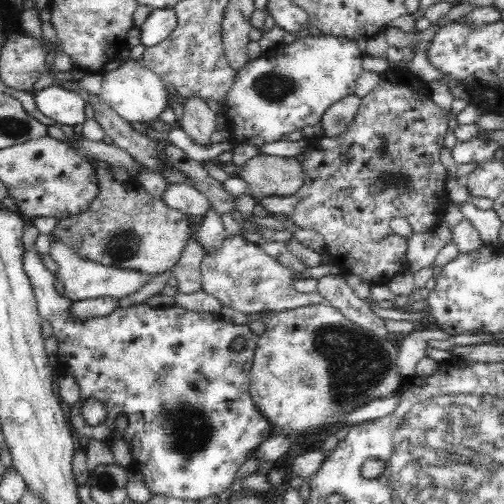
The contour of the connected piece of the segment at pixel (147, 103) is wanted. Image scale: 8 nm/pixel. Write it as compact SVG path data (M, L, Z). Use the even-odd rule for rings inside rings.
M131 58L121 62L118 67L106 73L101 83L102 100L110 105L124 120L134 122L148 122L156 118L164 111L169 98L165 85L152 69L148 68L141 61Z

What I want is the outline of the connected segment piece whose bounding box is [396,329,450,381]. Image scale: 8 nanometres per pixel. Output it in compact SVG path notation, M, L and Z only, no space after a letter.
M440 329L412 331L397 348L397 368L404 381L415 377L418 362L424 358L429 340L448 339L450 336Z

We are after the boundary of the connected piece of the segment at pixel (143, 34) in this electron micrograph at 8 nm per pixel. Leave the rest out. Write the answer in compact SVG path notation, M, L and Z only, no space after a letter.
M152 9L140 29L140 43L145 47L156 46L176 28L174 9Z

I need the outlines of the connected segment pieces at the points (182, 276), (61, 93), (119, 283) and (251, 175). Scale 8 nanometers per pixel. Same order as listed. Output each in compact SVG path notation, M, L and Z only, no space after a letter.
M194 216L189 218L191 234L182 248L179 261L170 269L170 276L178 280L178 292L192 294L202 288L201 264L205 257L204 249L197 242L197 226Z
M58 85L48 86L32 94L37 110L53 120L54 126L70 126L85 122L85 98Z
M51 236L49 255L58 264L57 283L64 287L63 295L71 302L97 298L112 298L117 301L138 292L150 279L137 270L114 268L86 260L78 256L68 245Z
M262 153L248 160L239 177L246 182L256 203L265 196L292 196L303 184L303 169L296 157L282 158Z

